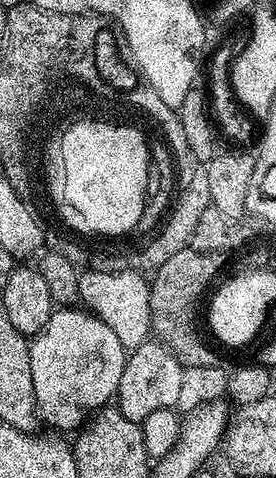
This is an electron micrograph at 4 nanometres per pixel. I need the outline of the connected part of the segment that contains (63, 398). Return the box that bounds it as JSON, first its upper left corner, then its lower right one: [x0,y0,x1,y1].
[30,307,127,433]

